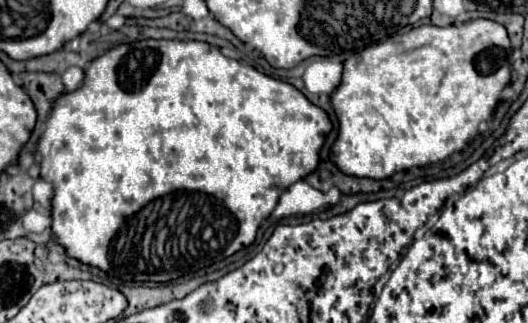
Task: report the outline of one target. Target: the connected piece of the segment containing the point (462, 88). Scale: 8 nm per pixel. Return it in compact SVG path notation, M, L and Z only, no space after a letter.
M475 19L475 21L467 21L463 25L449 25L449 27L435 27L435 25L421 25L411 29L405 35L397 35L395 41L387 39L379 45L371 45L355 55L351 55L345 63L343 63L343 79L341 85L337 87L337 91L331 95L331 103L333 109L339 117L339 139L333 145L333 161L337 163L337 167L345 173L345 175L355 175L355 177L369 177L369 179L389 179L399 171L407 171L411 167L425 167L443 159L449 159L451 155L459 153L469 141L473 141L479 133L479 123L487 121L495 107L499 105L499 97L501 91L511 83L511 43L507 37L507 29L497 23L497 21L489 21L489 19Z

